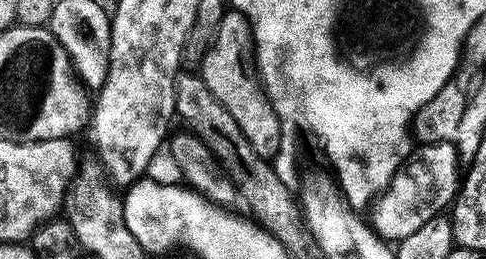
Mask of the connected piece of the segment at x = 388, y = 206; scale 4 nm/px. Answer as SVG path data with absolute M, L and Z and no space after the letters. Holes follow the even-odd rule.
M437 142L424 144L419 148L421 150L416 154L416 162L424 167L421 170L407 170L407 168L397 170L383 193L375 199L376 207L372 210L370 226L381 239L399 240L410 236L410 232L418 232L418 228L422 228L422 224L433 211L447 211L458 192L456 147L451 142ZM432 206L436 210L432 210Z

